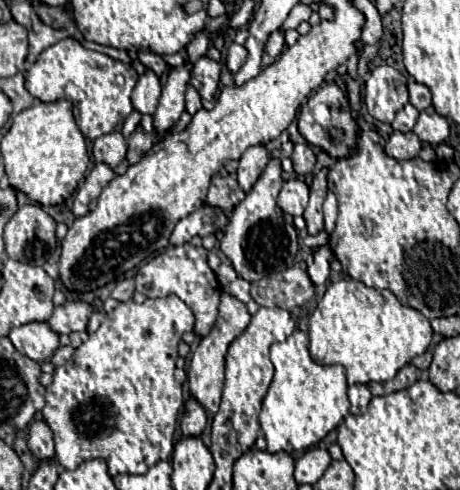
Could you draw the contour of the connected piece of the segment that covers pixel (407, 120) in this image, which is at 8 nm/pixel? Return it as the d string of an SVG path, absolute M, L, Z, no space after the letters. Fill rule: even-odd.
M407 104L403 110L397 112L391 126L393 126L393 130L399 130L399 132L411 132L417 122L417 116L419 116L419 110L413 104Z

